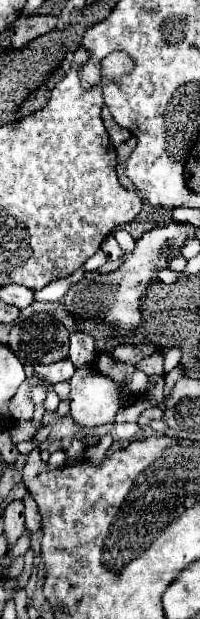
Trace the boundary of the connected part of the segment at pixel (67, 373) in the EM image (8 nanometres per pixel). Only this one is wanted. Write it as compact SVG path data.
M66 358L62 362L54 362L54 364L38 364L36 366L36 372L40 376L44 376L50 384L56 384L56 382L66 382L72 378L74 374L74 364Z

